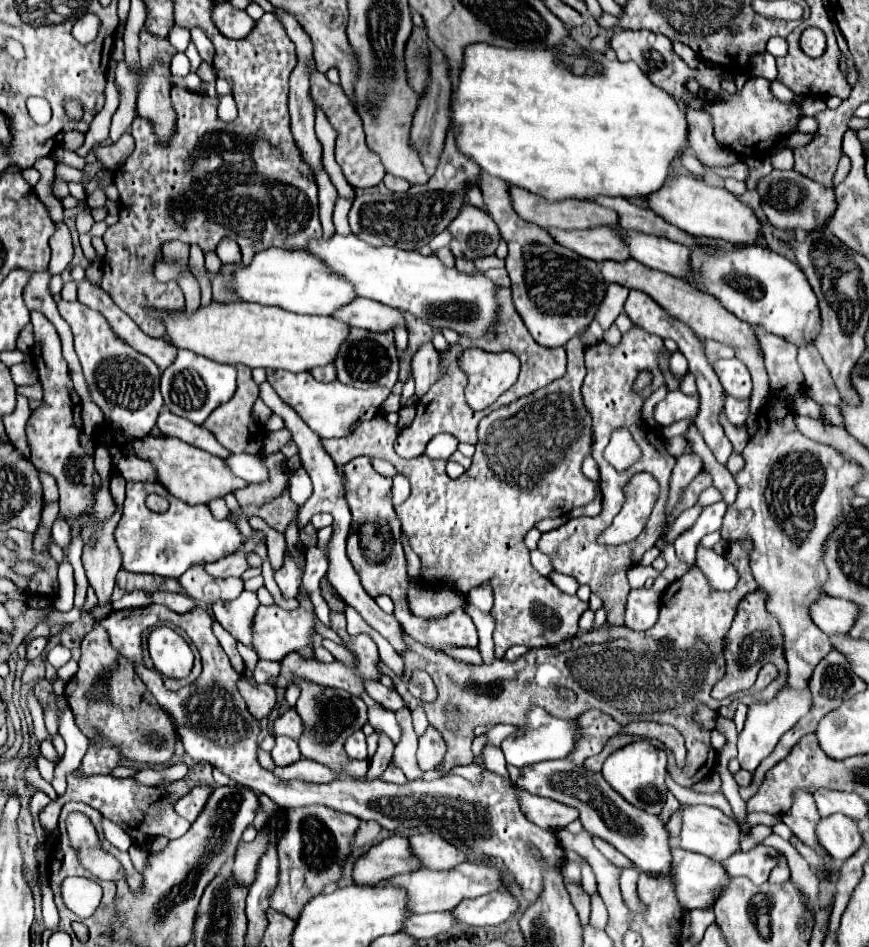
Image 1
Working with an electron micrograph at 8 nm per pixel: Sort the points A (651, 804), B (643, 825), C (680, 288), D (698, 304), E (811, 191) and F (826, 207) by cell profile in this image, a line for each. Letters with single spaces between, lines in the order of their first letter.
A
B
C D
E F

